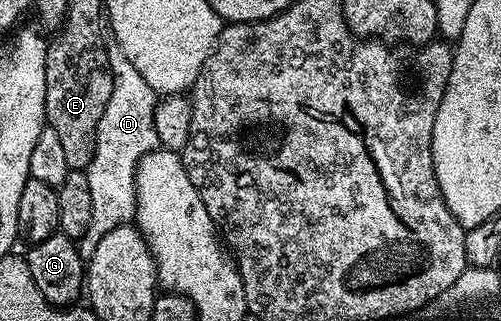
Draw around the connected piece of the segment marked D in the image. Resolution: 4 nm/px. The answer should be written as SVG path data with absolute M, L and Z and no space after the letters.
M107 44L112 79L112 95L108 98L108 107L104 107L104 115L100 115L100 123L96 131L96 151L92 163L84 171L88 175L88 188L92 194L92 223L88 223L88 231L77 242L83 258L88 259L92 251L96 251L96 243L108 235L108 231L116 231L116 227L129 225L134 221L136 203L136 171L140 159L152 150L159 148L156 135L154 112L160 100L159 94L144 83L140 71L128 63L124 51L116 44Z

